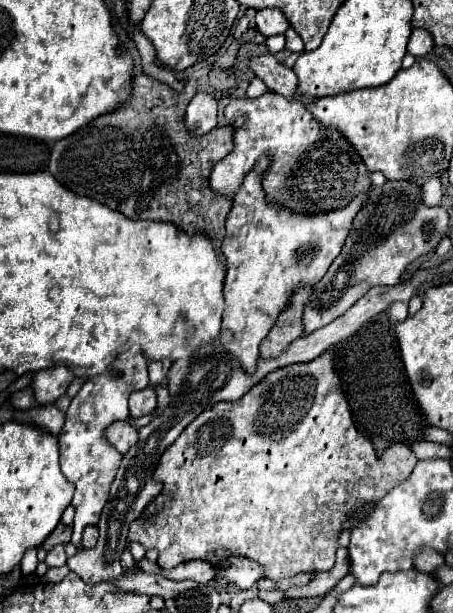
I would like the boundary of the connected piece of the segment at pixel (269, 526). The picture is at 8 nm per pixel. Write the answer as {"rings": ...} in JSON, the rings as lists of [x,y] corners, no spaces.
{"rings":[[[326,352],[318,360],[278,368],[278,370],[270,372],[268,376],[264,376],[256,386],[252,386],[240,400],[236,400],[236,402],[218,402],[218,404],[206,408],[198,418],[194,418],[184,428],[184,432],[176,438],[176,442],[162,454],[162,458],[160,458],[160,462],[154,470],[154,480],[162,482],[162,492],[134,520],[134,524],[130,526],[128,538],[140,542],[146,550],[156,548],[160,552],[160,566],[164,566],[164,570],[166,568],[172,570],[178,564],[190,562],[190,560],[204,560],[204,562],[210,562],[216,568],[230,554],[238,554],[238,556],[262,562],[268,570],[268,578],[272,578],[272,580],[296,576],[298,572],[330,570],[334,566],[336,550],[340,546],[338,536],[344,530],[344,524],[350,518],[350,514],[360,510],[364,504],[378,502],[392,488],[402,484],[402,480],[408,480],[414,466],[416,466],[416,462],[418,462],[418,458],[412,454],[412,450],[399,447],[398,444],[393,444],[385,449],[381,458],[376,456],[370,440],[364,438],[352,422],[348,402],[346,402],[344,392],[340,388],[340,378],[334,370],[334,354]]]}

